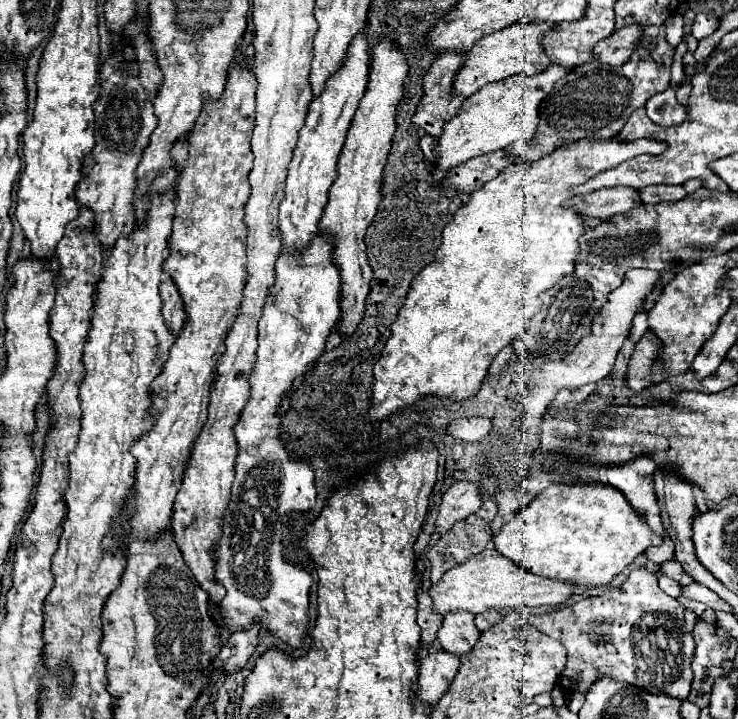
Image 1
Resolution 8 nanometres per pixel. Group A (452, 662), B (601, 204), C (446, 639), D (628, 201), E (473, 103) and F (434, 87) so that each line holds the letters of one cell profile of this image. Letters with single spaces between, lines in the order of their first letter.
A
B D
C
E
F

